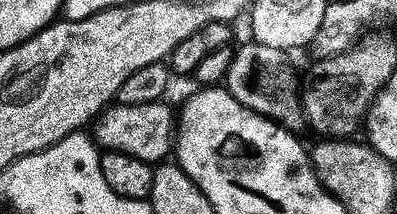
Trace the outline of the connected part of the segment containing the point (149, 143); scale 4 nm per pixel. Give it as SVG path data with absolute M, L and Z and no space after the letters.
M165 101L139 106L111 105L93 123L92 137L103 151L124 152L151 164L165 163L171 157L176 141L176 110L166 105Z

